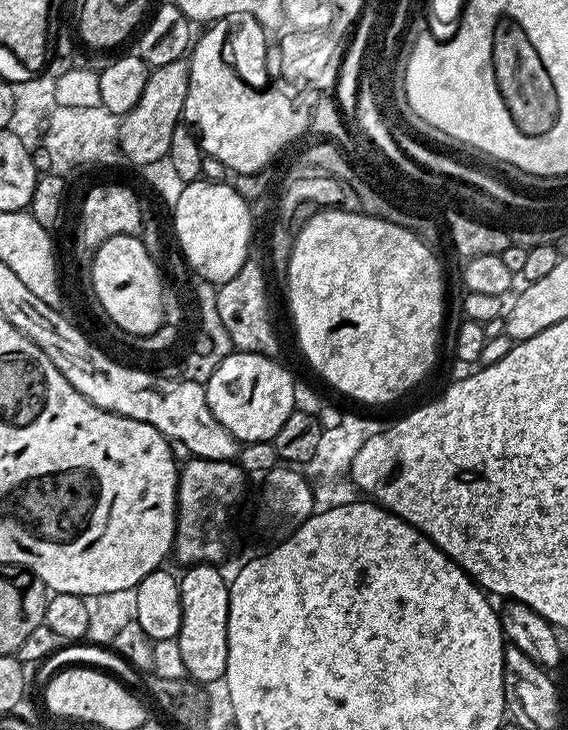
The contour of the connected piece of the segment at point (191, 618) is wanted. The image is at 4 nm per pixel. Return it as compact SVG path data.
M215 563L194 564L183 569L179 577L182 598L182 626L176 642L182 654L182 662L191 679L205 685L223 681L228 657L228 619L230 618L230 584Z

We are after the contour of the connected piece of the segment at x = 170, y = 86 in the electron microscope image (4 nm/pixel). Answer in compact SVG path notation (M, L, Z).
M187 59L169 62L153 67L142 90L142 98L129 112L125 112L120 122L120 150L123 159L143 166L158 162L170 150L170 134L182 122L186 106L186 90L190 88L190 70Z

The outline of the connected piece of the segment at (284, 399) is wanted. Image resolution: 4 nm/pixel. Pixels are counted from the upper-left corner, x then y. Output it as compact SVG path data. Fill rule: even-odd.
M233 350L228 357L223 358L221 365L214 370L208 382L204 384L206 398L214 418L240 442L255 440L272 442L283 423L296 410L294 402L296 380L278 361L279 359L262 354Z

